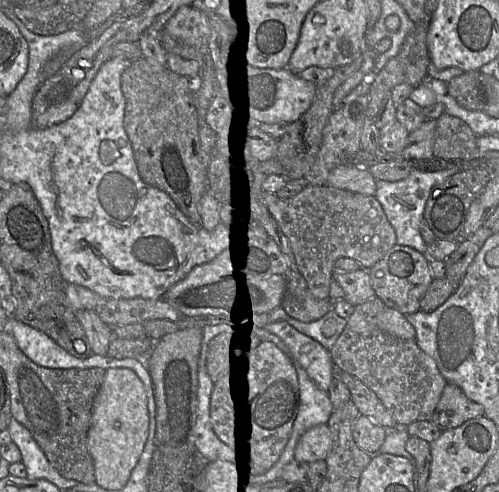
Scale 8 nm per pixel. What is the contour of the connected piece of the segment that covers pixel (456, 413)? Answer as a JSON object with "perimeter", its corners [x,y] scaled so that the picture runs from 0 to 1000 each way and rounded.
{"perimeter":[[[896,776],[864,856],[890,876],[968,843],[964,821],[942,813],[914,780]]]}

